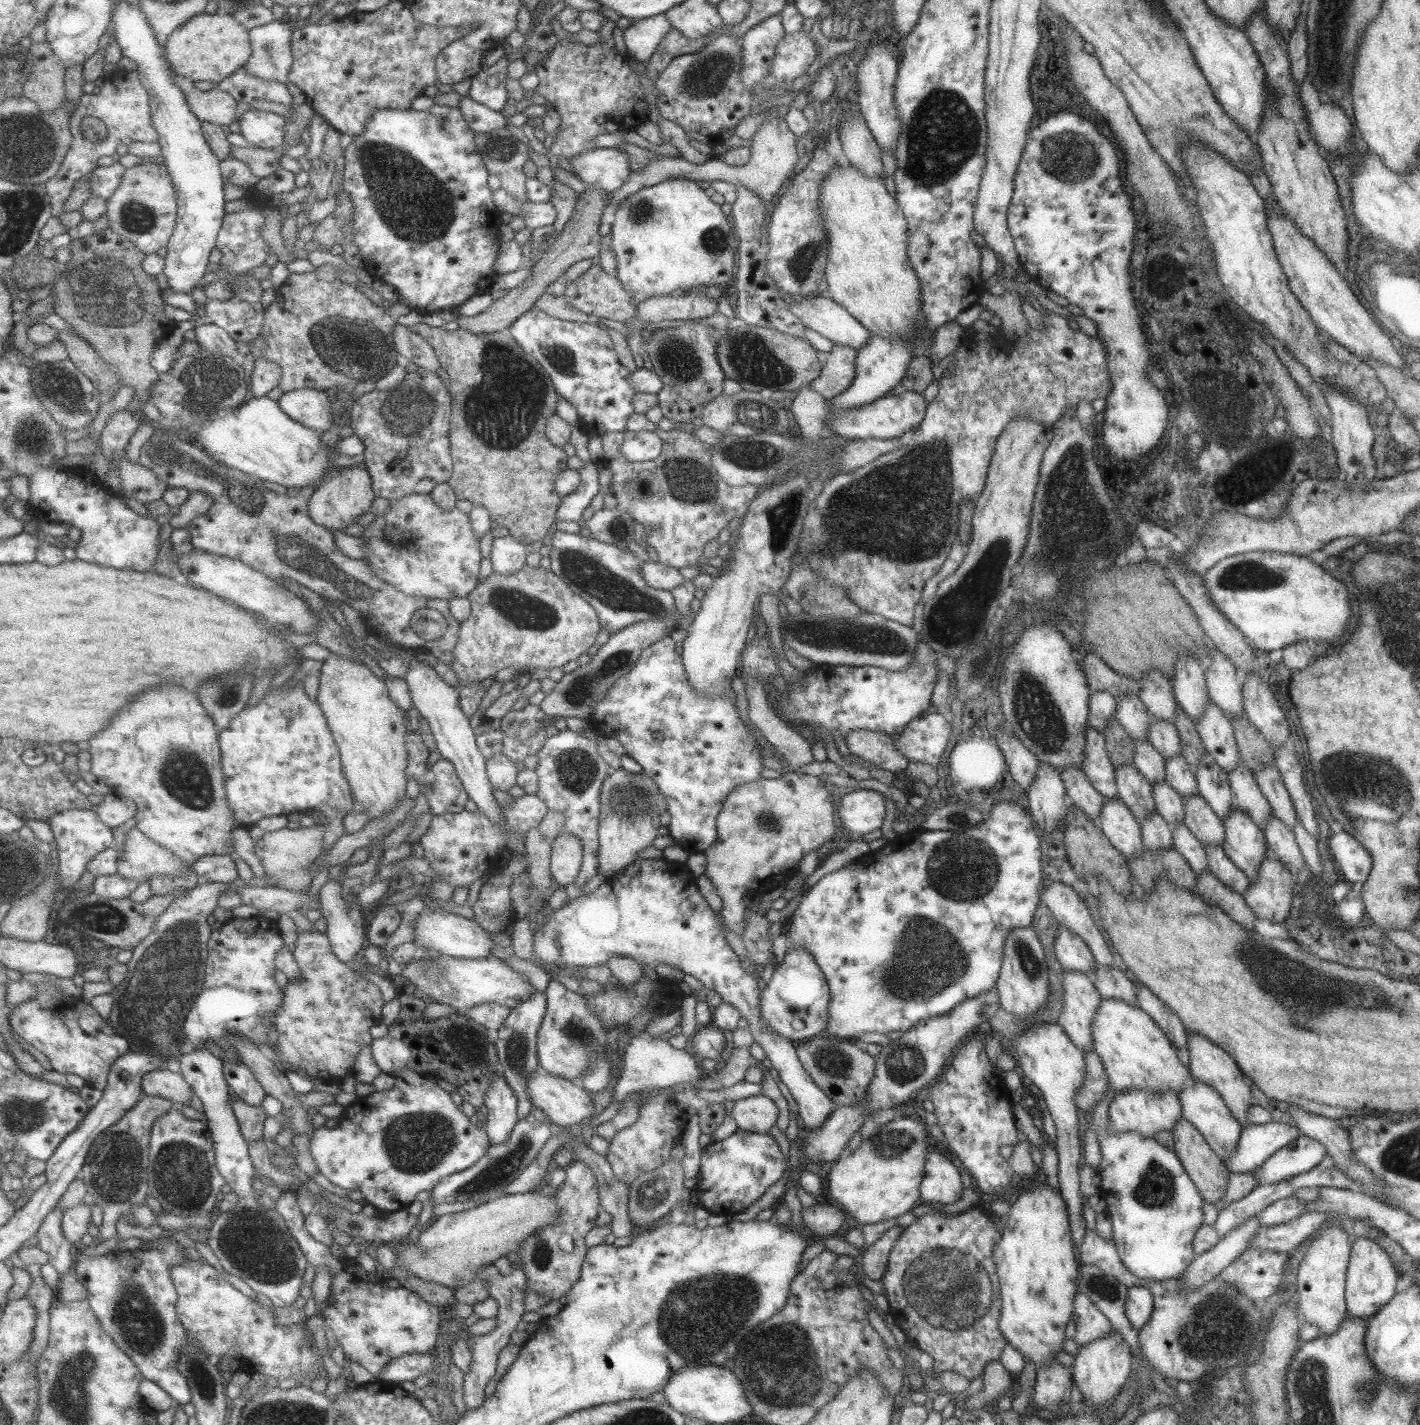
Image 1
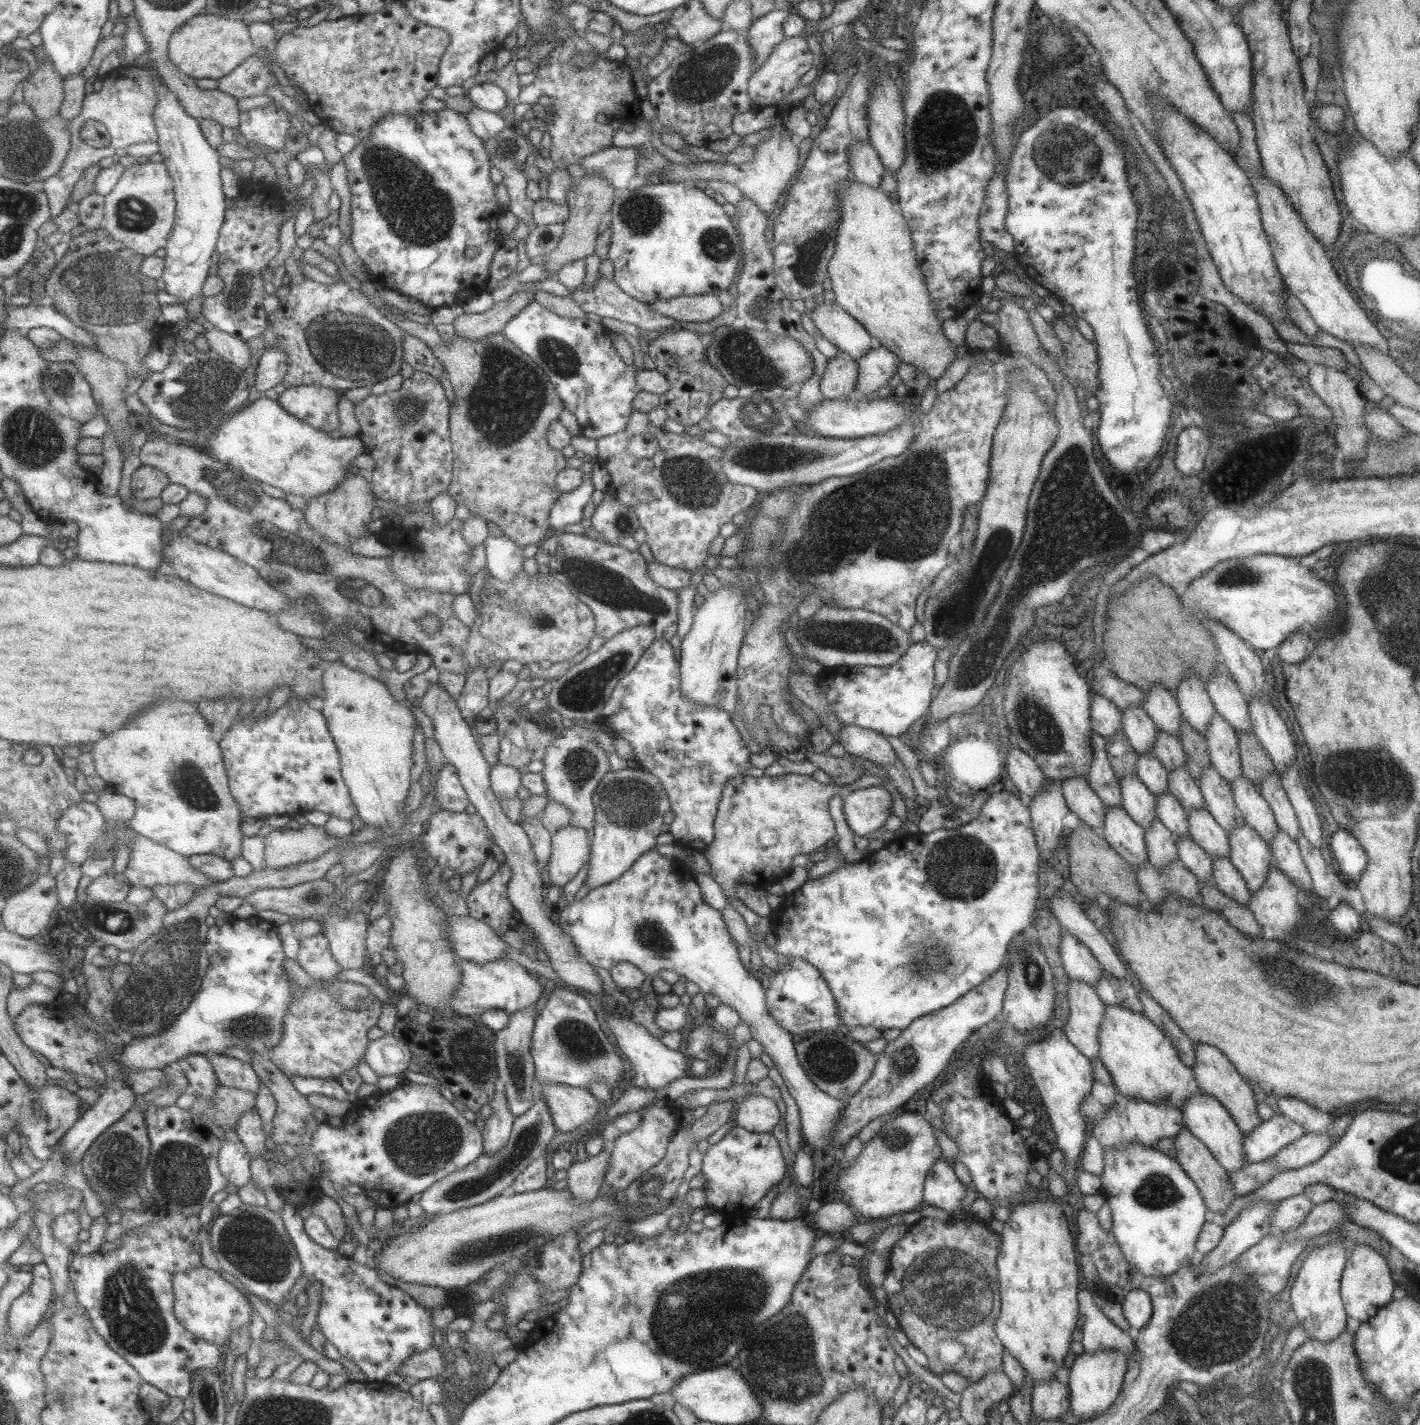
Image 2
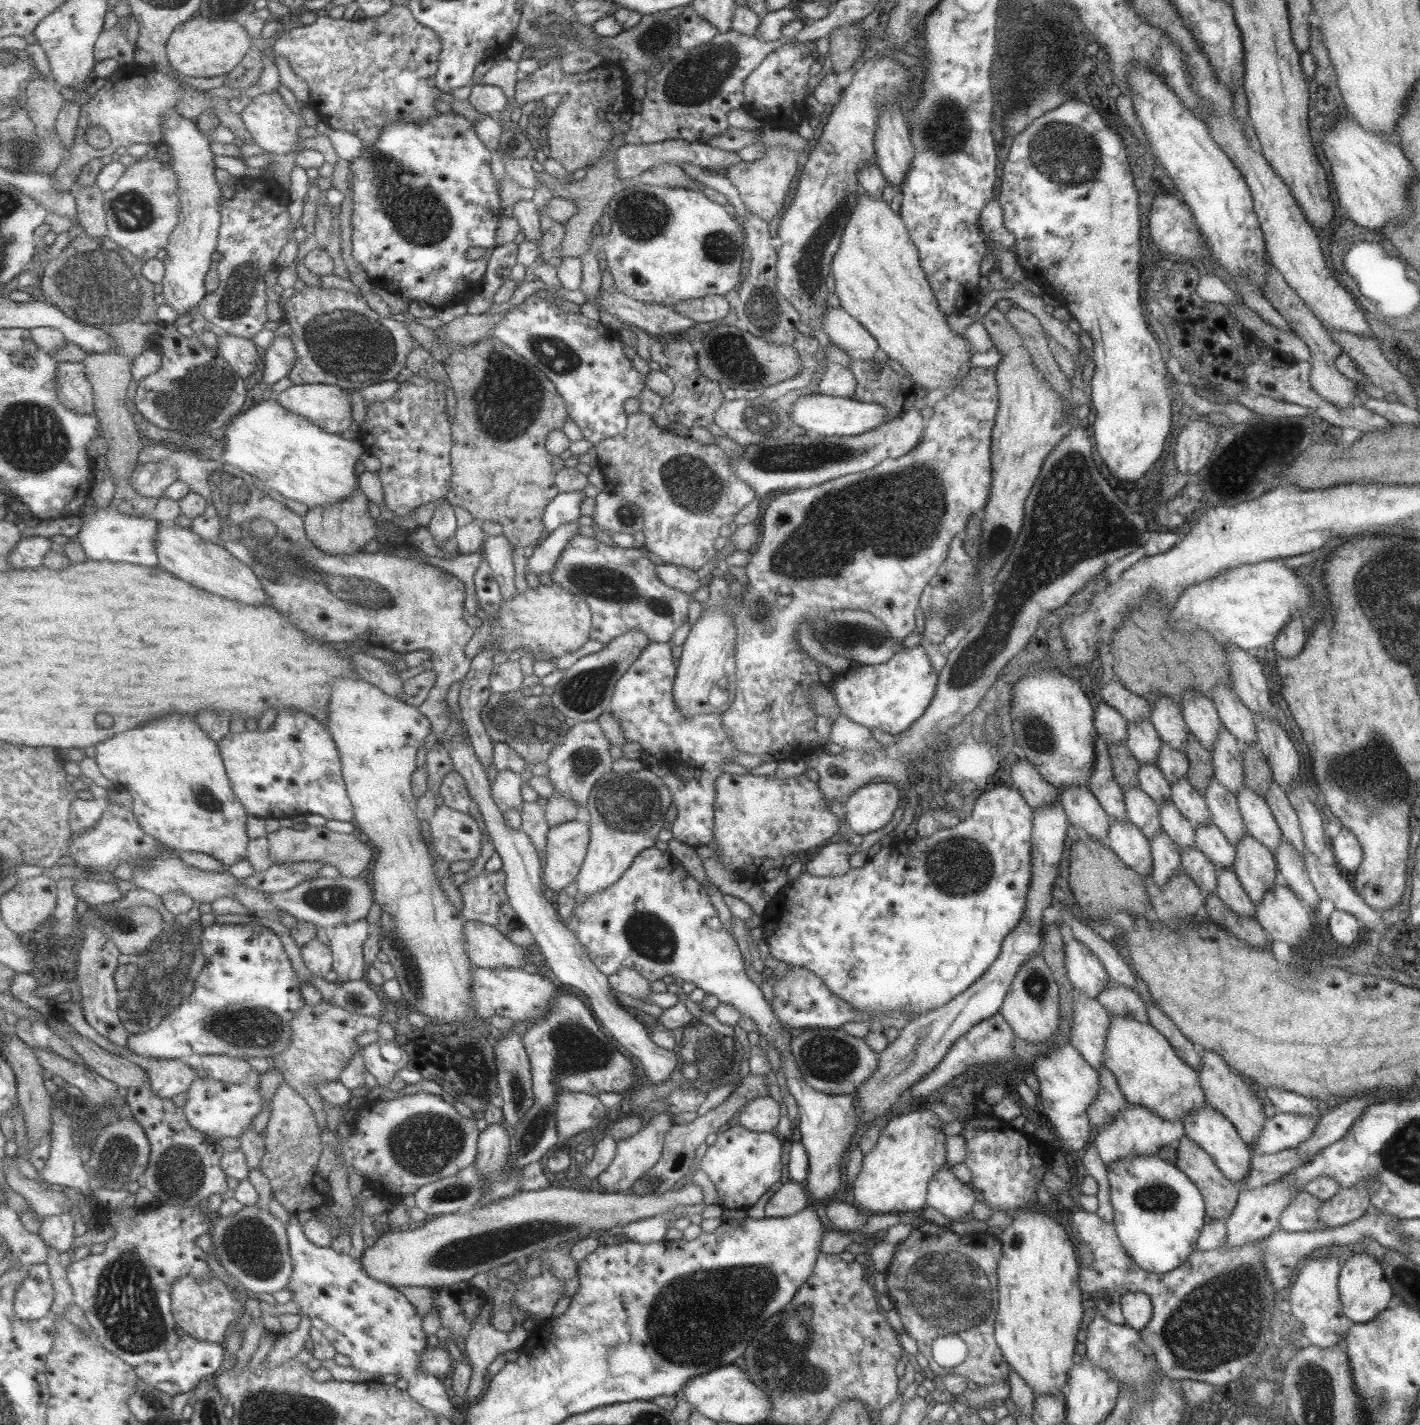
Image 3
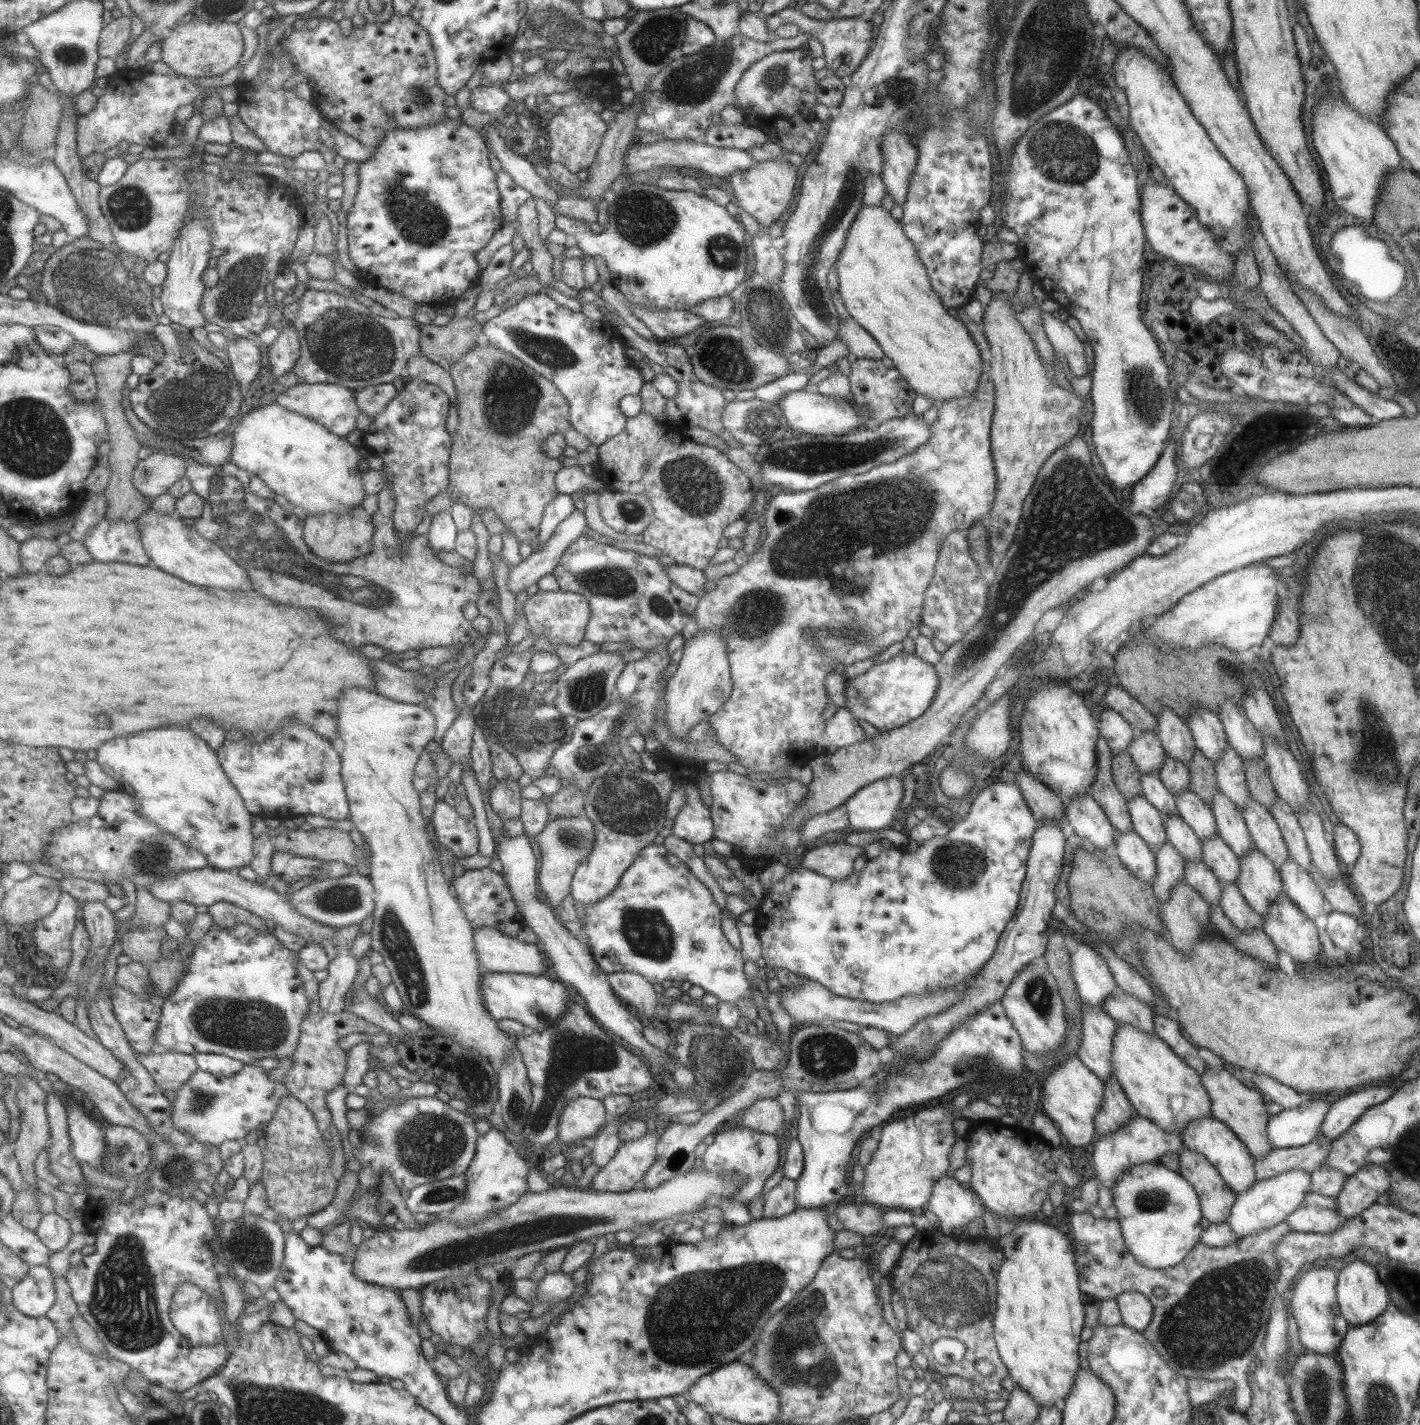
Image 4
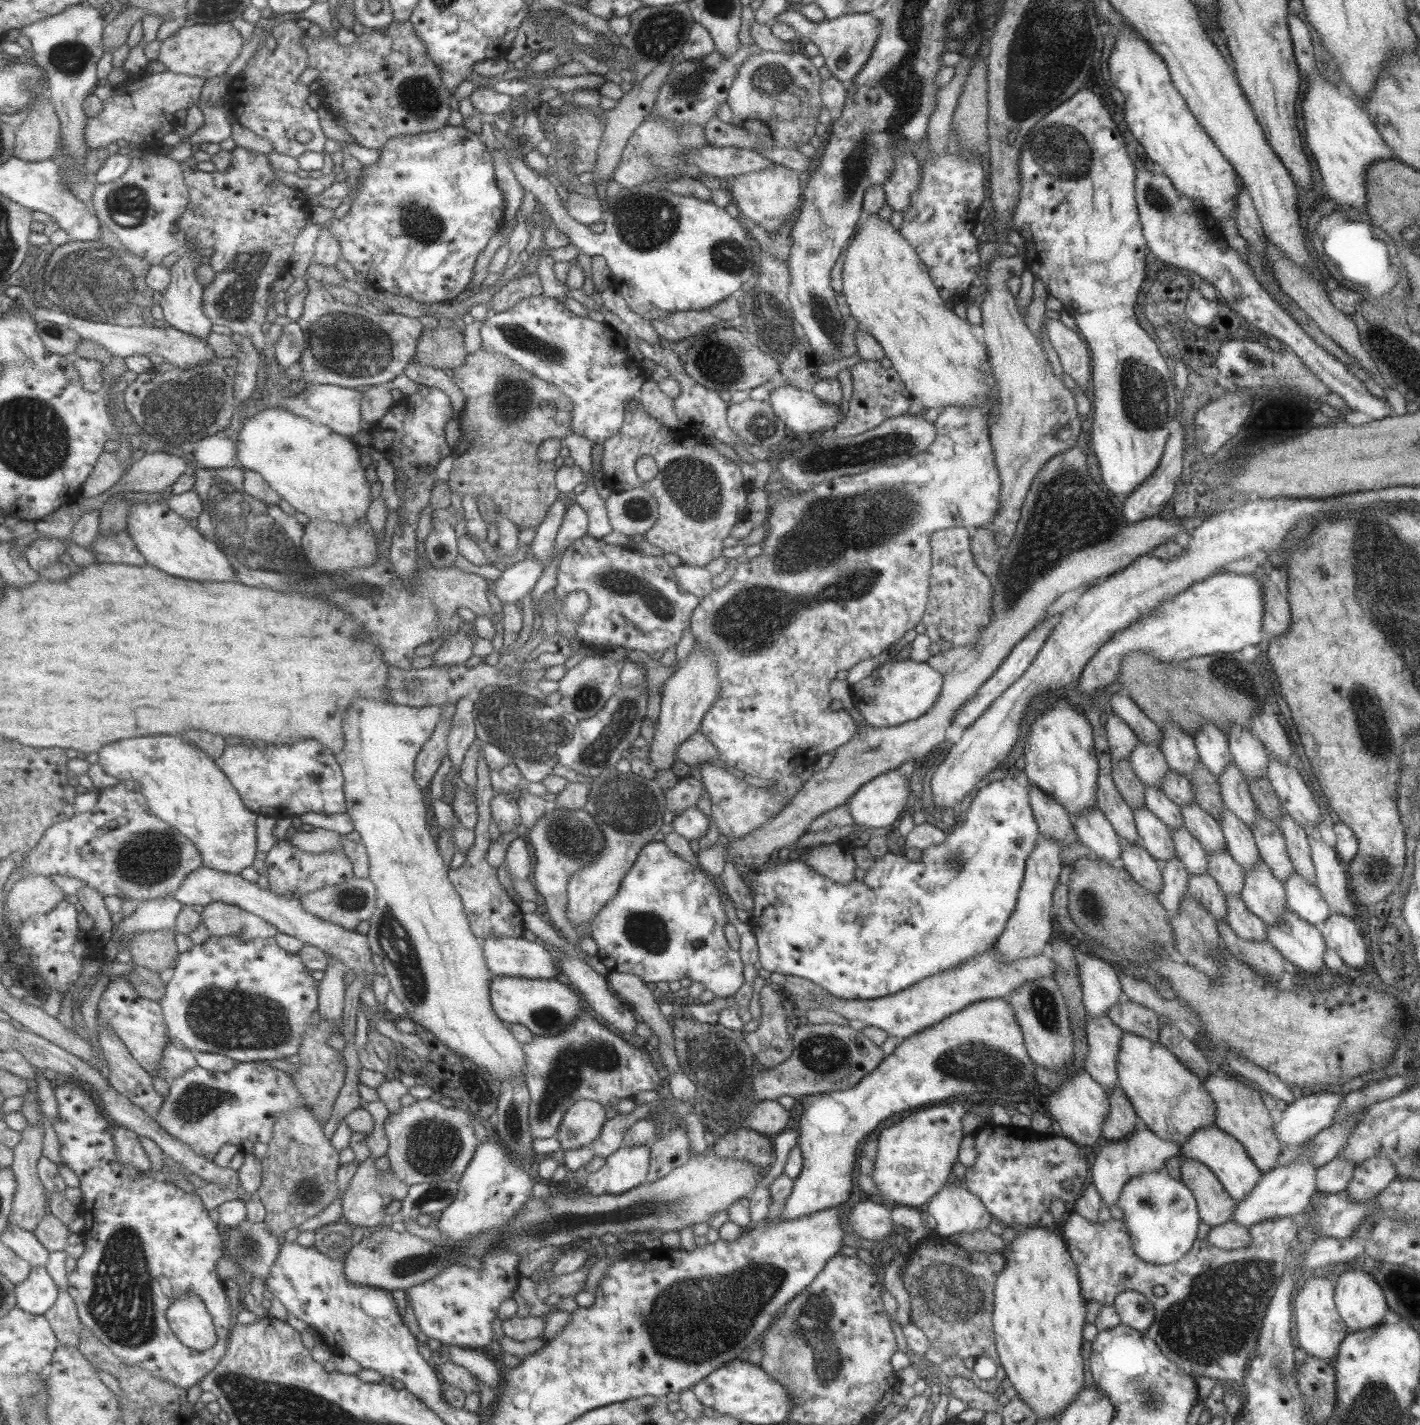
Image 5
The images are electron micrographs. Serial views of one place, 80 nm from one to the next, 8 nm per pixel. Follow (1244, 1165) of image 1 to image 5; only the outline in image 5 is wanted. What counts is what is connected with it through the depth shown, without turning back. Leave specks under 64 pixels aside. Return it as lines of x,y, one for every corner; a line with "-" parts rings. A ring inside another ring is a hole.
1311,1093
1296,1097
1281,1111
1281,1118
1273,1125
1274,1133
1285,1147
1303,1144
1317,1132
1327,1128
1333,1120
1345,1093

